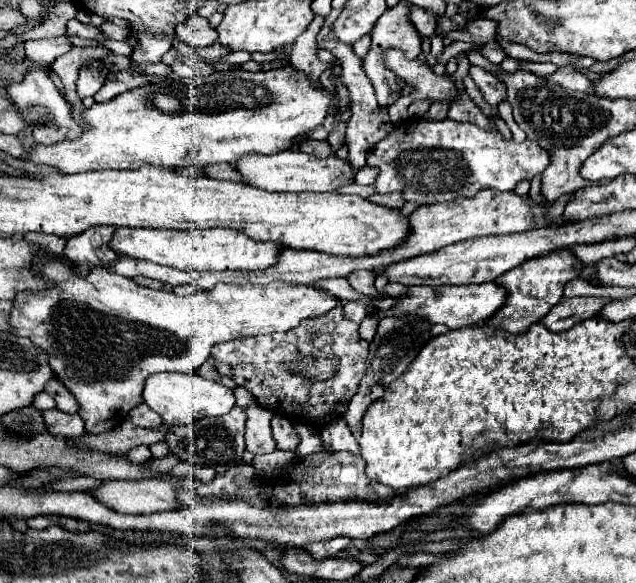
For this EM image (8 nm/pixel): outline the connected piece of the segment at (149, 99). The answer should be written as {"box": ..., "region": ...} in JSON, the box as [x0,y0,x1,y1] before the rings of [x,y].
{"box":[19,68,339,174],"region":[[[277,68],[269,72],[227,70],[209,78],[173,78],[133,88],[115,96],[105,104],[93,104],[81,110],[85,128],[79,138],[55,144],[35,142],[29,152],[19,160],[43,164],[59,170],[61,174],[77,174],[87,170],[127,170],[141,164],[157,164],[165,168],[205,168],[217,162],[235,164],[245,154],[275,154],[287,150],[303,134],[323,124],[327,112],[337,112],[339,98],[319,92],[295,68]]]}

